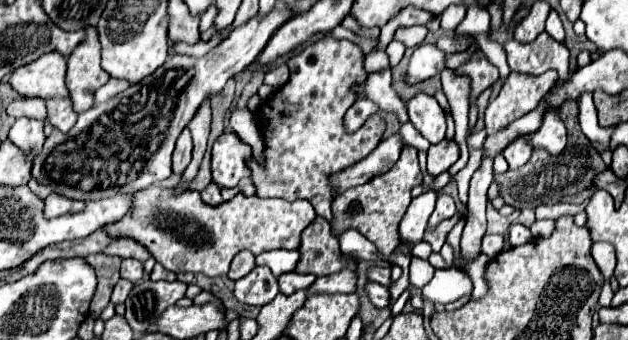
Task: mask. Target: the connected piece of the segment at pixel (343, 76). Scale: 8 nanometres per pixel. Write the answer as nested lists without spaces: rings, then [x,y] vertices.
[[[327,36],[289,58],[287,66],[289,80],[257,110],[265,162],[259,164],[255,158],[249,158],[251,180],[259,198],[309,200],[317,216],[331,222],[331,202],[335,198],[331,176],[371,154],[381,142],[385,122],[371,116],[357,132],[347,132],[343,126],[345,112],[359,98],[357,86],[365,84],[367,76],[363,70],[363,52],[357,44]]]

